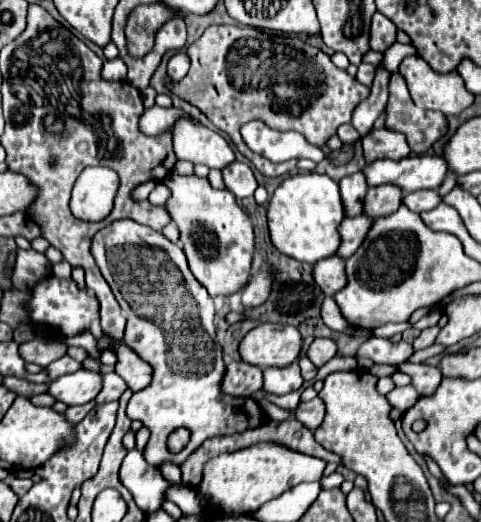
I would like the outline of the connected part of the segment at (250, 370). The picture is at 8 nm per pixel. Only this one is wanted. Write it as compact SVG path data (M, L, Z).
M245 362L227 364L227 372L223 378L223 392L231 396L253 396L263 386L263 368L251 366Z

